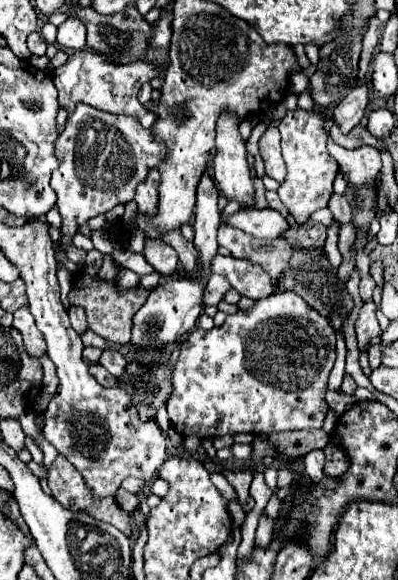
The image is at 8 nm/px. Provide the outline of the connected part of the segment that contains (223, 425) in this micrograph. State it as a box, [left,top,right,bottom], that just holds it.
[167,291,335,439]

